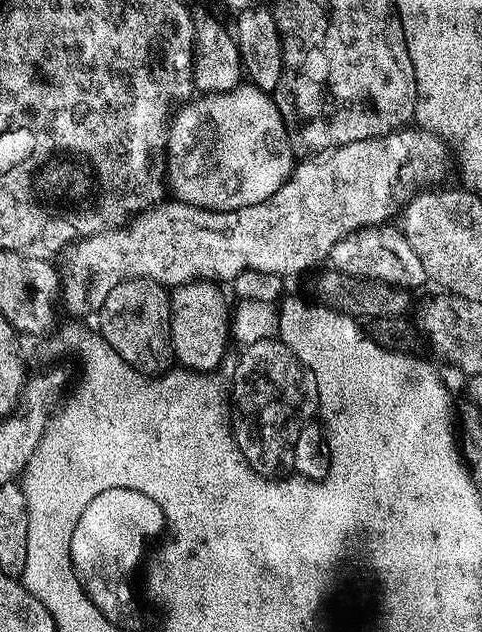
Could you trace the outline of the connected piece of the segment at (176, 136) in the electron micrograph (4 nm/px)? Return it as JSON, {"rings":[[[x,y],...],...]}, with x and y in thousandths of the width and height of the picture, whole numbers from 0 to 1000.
{"rings":[[[498,133],[471,149],[434,150],[425,160],[421,168],[388,166],[376,176],[380,180],[371,179],[357,193],[353,231],[371,237],[371,244],[357,250],[359,267],[361,263],[369,267],[369,277],[363,282],[359,277],[357,291],[373,304],[376,318],[425,332],[496,332],[556,316],[589,286],[589,201],[566,153],[531,141],[525,133]]]}

